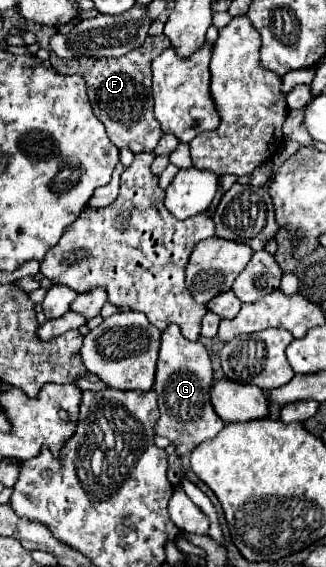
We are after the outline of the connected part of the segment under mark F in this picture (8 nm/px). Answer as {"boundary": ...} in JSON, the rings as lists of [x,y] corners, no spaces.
{"boundary":[[[147,36],[143,46],[121,56],[121,58],[73,58],[63,60],[57,54],[49,54],[53,70],[59,74],[79,74],[87,82],[87,94],[97,118],[105,124],[109,140],[119,148],[137,152],[153,152],[163,130],[153,118],[153,96],[151,96],[151,60],[157,58],[169,46],[169,38]]]}

